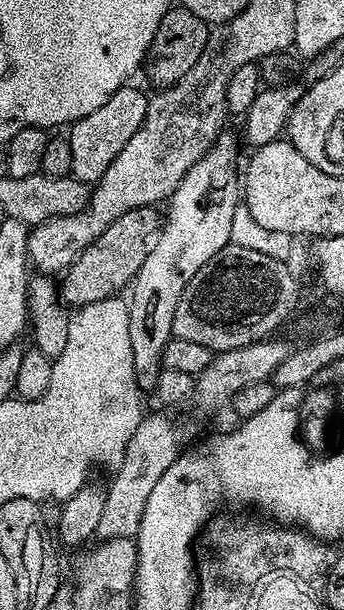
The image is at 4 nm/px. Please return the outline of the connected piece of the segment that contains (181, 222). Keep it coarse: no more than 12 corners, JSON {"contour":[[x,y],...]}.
{"contour":[[238,138],[168,199],[128,298],[134,381],[157,379],[188,280],[231,245]]}

